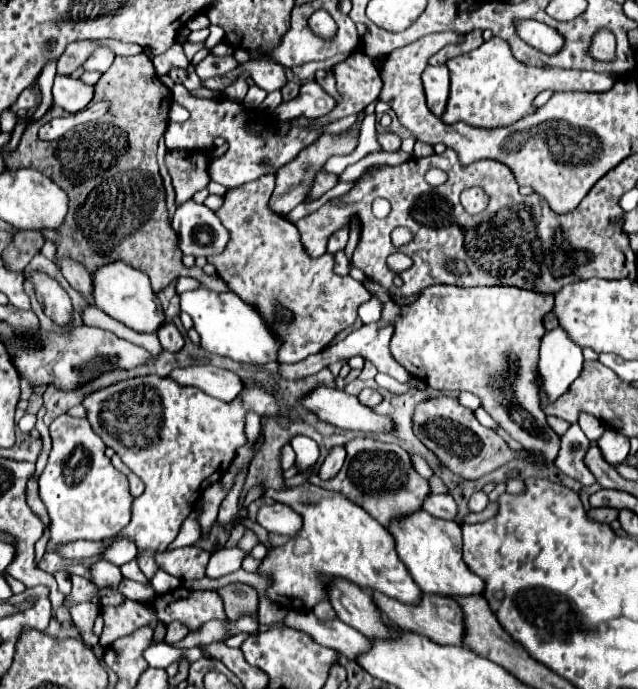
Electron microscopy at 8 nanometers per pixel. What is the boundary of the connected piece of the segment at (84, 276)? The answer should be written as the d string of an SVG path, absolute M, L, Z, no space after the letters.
M63 259L61 261L61 273L75 291L79 291L81 295L93 295L93 279L89 277L87 269L81 263Z

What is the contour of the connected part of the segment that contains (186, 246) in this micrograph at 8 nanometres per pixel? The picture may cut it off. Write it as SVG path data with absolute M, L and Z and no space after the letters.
M193 199L177 207L171 225L179 237L179 249L183 255L211 257L221 253L229 243L229 231L215 211L197 205Z

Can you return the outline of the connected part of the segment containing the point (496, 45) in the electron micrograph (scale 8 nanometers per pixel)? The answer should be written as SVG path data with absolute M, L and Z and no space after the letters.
M493 37L491 41L483 43L481 47L469 53L449 59L447 67L451 71L451 95L449 95L447 109L441 119L445 123L463 121L471 127L481 127L481 129L509 127L521 117L535 113L537 109L533 101L544 90L603 92L609 90L615 83L613 77L606 73L553 69L553 67L529 67L517 61L511 55L509 45L499 37Z

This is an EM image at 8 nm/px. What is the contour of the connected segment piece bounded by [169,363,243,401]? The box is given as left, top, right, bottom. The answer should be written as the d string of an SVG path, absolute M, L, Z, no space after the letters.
M211 363L207 365L189 365L189 367L177 367L169 375L179 385L193 385L203 389L209 395L215 395L219 399L231 401L241 391L241 379L237 373L215 367Z

